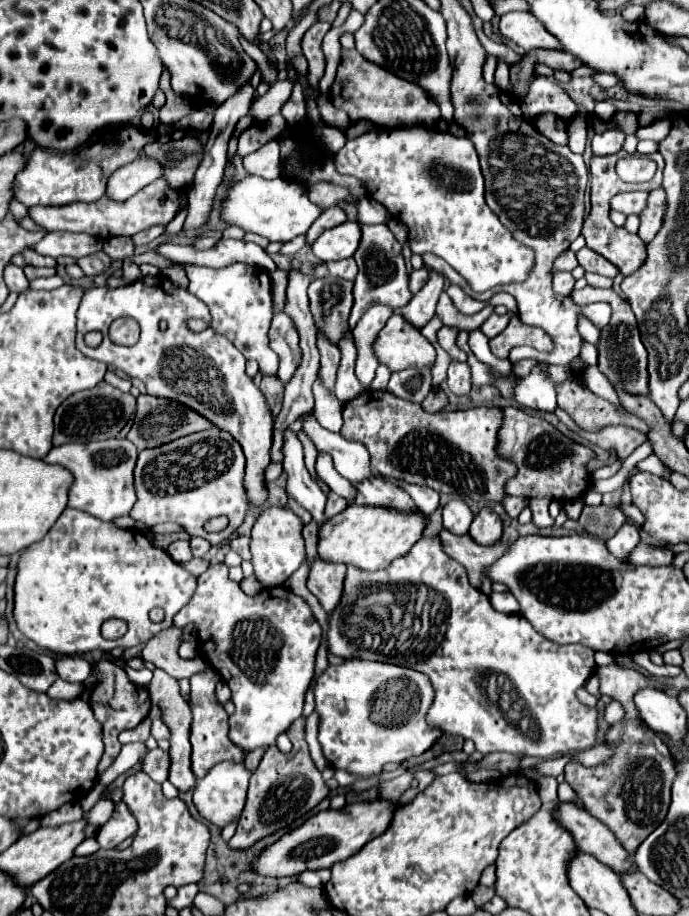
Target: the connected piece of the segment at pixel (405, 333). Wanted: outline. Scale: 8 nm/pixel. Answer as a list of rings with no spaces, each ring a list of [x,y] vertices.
[[[393,314],[379,332],[373,342],[373,352],[377,354],[377,362],[385,364],[391,372],[433,366],[435,362],[433,344],[397,314]]]

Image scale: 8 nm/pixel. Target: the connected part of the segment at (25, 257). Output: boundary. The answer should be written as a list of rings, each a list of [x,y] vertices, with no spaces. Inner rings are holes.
[[[25,250],[21,254],[17,254],[13,260],[13,264],[25,268],[25,266],[57,266],[55,258],[51,256],[43,256],[43,254],[37,254],[35,250]]]

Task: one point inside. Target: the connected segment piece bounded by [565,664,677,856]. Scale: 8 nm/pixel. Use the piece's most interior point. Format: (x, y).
(630, 794)

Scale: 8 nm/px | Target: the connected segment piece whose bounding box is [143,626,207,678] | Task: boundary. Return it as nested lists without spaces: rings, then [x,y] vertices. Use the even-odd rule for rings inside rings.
[[[179,628],[161,630],[149,640],[143,650],[143,658],[153,662],[157,668],[163,668],[173,678],[191,678],[193,674],[207,668],[207,660],[197,656],[193,660],[183,660],[177,654],[177,638],[169,638],[169,632],[179,632]]]

